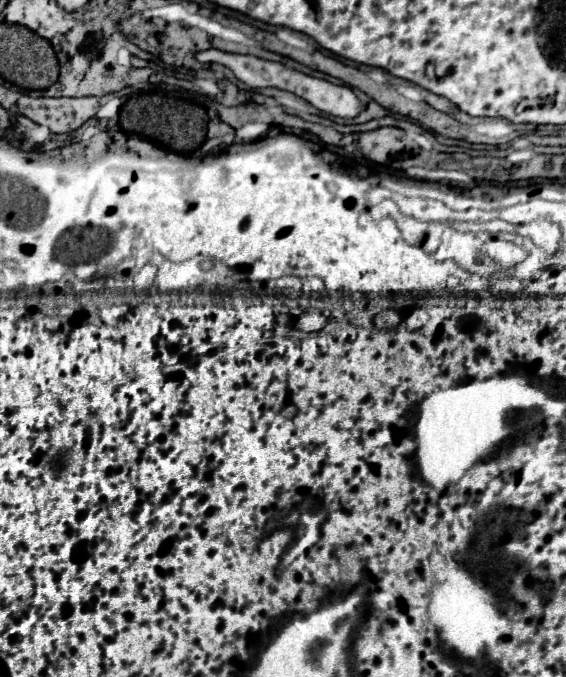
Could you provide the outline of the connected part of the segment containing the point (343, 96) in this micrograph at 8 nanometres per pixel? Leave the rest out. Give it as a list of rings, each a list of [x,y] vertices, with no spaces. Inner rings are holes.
[[[210,48],[208,52],[196,52],[196,60],[202,62],[202,64],[218,62],[218,64],[230,68],[234,72],[234,76],[240,82],[248,84],[250,88],[272,86],[272,88],[278,88],[278,90],[292,92],[292,94],[304,98],[306,102],[310,102],[320,112],[326,112],[326,114],[336,116],[336,118],[356,118],[360,114],[360,100],[356,98],[352,88],[332,84],[332,82],[326,82],[322,78],[306,76],[306,74],[302,74],[298,70],[292,70],[292,68],[280,64],[280,62],[268,62],[268,60],[262,60],[262,58],[256,58],[256,56],[244,56],[244,54],[230,54],[230,52],[222,52],[222,50],[214,50],[214,48]]]

